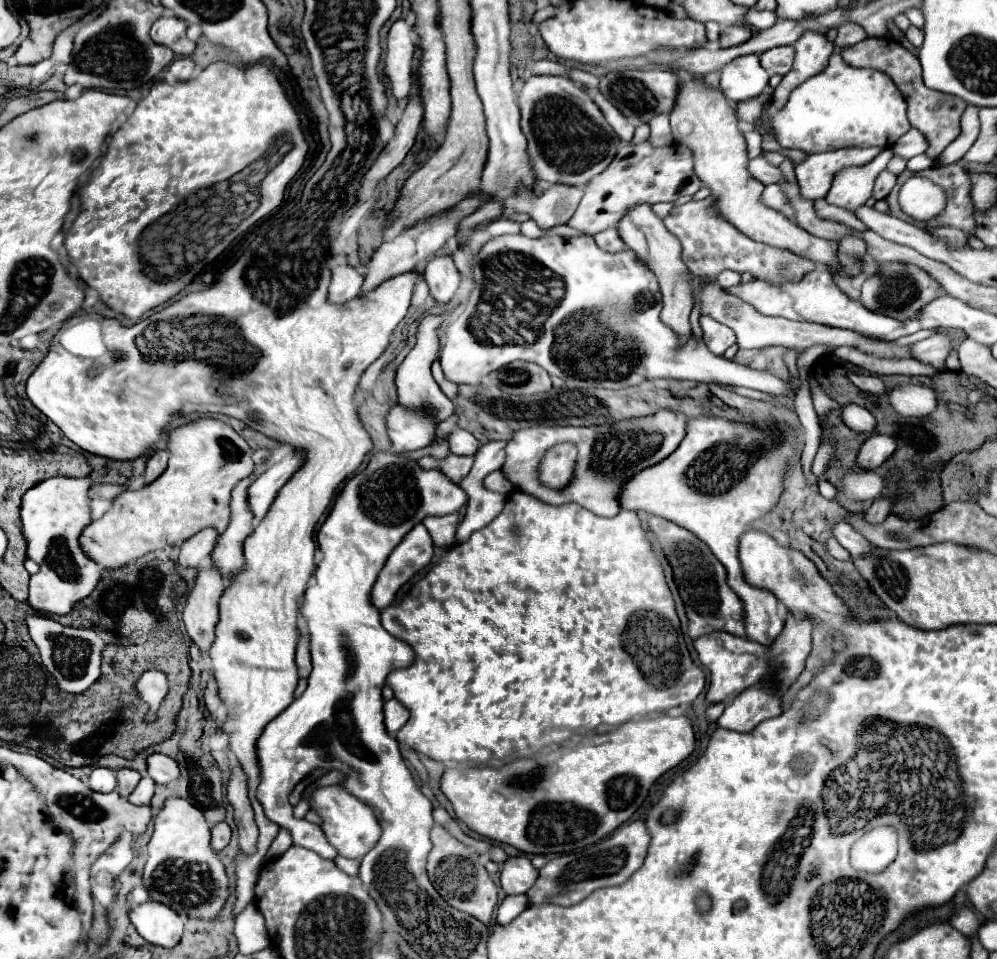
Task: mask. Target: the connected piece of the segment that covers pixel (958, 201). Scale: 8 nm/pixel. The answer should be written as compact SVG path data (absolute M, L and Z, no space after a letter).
M958 164L932 166L932 168L922 170L918 174L924 176L924 178L930 178L938 186L942 186L944 192L946 192L946 196L948 196L946 210L938 218L930 220L926 226L920 226L920 228L926 228L926 232L930 232L932 236L938 236L940 240L946 240L946 244L950 244L950 246L954 246L954 244L966 244L966 240L970 236L974 236L974 210L972 210L972 198L970 198L970 188L972 188L970 176Z

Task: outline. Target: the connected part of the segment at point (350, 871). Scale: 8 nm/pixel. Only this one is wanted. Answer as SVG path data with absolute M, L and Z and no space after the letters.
M338 856L338 858L336 858L336 864L338 864L338 868L342 868L342 872L346 872L348 876L356 876L356 874L358 874L358 866L360 866L358 860L348 860L348 858Z

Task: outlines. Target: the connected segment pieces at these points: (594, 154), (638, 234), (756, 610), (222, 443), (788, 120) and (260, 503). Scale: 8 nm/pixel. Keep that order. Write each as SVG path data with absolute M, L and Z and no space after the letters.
M566 76L528 78L518 94L518 106L532 170L540 180L582 186L612 162L620 146L618 134L608 126L600 108Z
M640 204L636 208L632 208L622 222L618 222L618 232L620 238L624 240L624 244L642 260L642 264L656 276L660 292L662 292L662 322L672 326L678 336L682 338L682 342L690 336L690 310L694 304L694 296L692 296L692 280L690 280L690 270L686 268L686 264L680 258L680 242L674 234L670 234L666 230L666 226L662 224L660 218L654 216L652 208L648 204Z
M698 416L687 425L688 433L671 455L622 484L618 504L624 510L644 510L666 518L706 542L712 554L724 564L728 586L742 600L746 636L762 646L770 646L784 628L784 620L778 614L778 600L772 592L760 590L744 580L738 560L738 540L748 524L778 504L790 460L798 450L798 440L784 422L778 424L774 436L770 428L732 422L722 416Z
M198 420L188 426L180 426L170 434L168 452L168 468L158 480L140 490L124 490L102 518L90 522L90 526L82 530L82 550L100 568L122 568L144 554L160 550L172 542L176 544L176 540L184 542L204 528L214 528L218 534L222 534L228 528L228 508L234 484L238 484L238 480L244 480L246 476L250 476L250 472L254 472L254 462L250 458L252 450L244 442L244 438L240 438L230 426L226 426L220 420Z
M832 54L824 72L808 78L788 98L786 106L772 114L770 128L786 150L828 152L840 148L890 148L912 126L906 118L906 100L896 84L878 70L852 68L840 54Z
M288 452L278 464L270 466L248 486L248 508L254 516L254 522L262 520L282 484L286 484L286 480L296 472L300 464L302 456L298 452Z

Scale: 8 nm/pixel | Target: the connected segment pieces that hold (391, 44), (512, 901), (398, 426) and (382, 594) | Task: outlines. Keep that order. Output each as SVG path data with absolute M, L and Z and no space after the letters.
M396 20L386 38L386 62L384 74L390 82L390 90L396 98L408 98L412 94L412 58L414 58L412 28L406 20Z
M506 896L496 912L496 922L500 926L506 926L524 910L526 910L526 896Z
M396 404L386 417L386 430L392 442L392 452L402 454L430 446L434 440L434 420L424 412L410 412Z
M416 524L406 538L388 556L378 580L372 588L372 604L382 610L392 600L398 588L408 582L416 572L430 564L434 546L424 524Z

